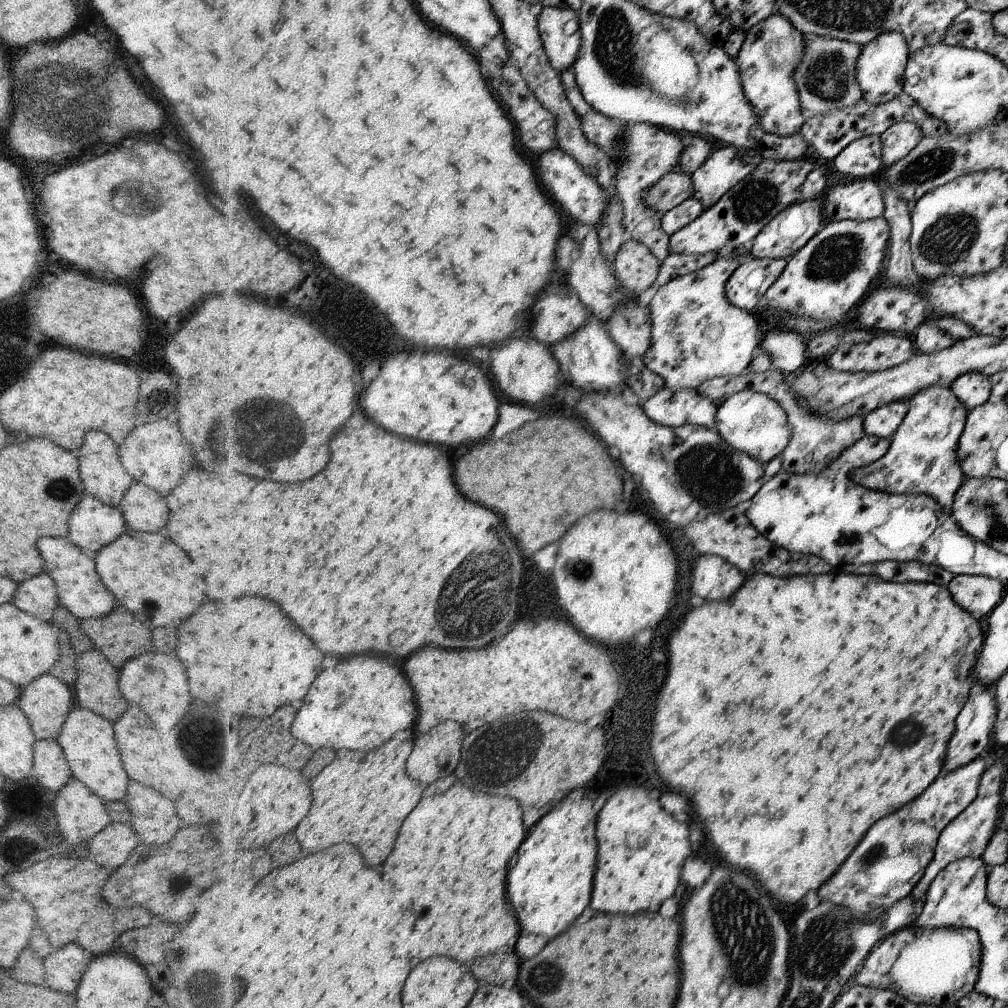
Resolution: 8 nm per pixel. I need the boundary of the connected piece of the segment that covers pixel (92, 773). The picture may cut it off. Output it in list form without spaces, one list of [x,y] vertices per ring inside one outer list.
[[[75,705],[68,713],[56,741],[62,747],[76,779],[100,796],[105,803],[124,801],[130,778],[124,770],[112,723],[91,710]]]

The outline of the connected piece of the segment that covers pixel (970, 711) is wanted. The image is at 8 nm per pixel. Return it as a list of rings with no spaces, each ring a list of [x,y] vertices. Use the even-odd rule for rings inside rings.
[[[976,685],[976,690],[970,694],[966,706],[960,711],[956,719],[955,734],[950,738],[946,759],[943,760],[942,771],[939,776],[946,776],[948,772],[967,767],[972,760],[976,760],[976,756],[980,756],[984,752],[984,748],[988,748],[990,734],[992,734],[992,730],[995,730],[998,708],[998,697],[995,695],[994,687],[984,688]]]

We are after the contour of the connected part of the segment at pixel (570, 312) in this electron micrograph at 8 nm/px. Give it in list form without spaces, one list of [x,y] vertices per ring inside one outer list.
[[[546,288],[546,294],[542,294],[542,298],[536,302],[536,308],[532,310],[536,314],[534,336],[545,345],[550,345],[550,348],[570,338],[570,334],[574,334],[587,323],[591,314],[576,292],[570,292],[568,296],[558,296],[550,292],[550,288]]]

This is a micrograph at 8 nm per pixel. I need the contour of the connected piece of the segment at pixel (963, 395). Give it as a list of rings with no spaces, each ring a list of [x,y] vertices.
[[[968,372],[967,375],[962,375],[958,380],[955,380],[951,389],[971,411],[989,400],[992,384],[990,384],[990,379],[985,374]]]

